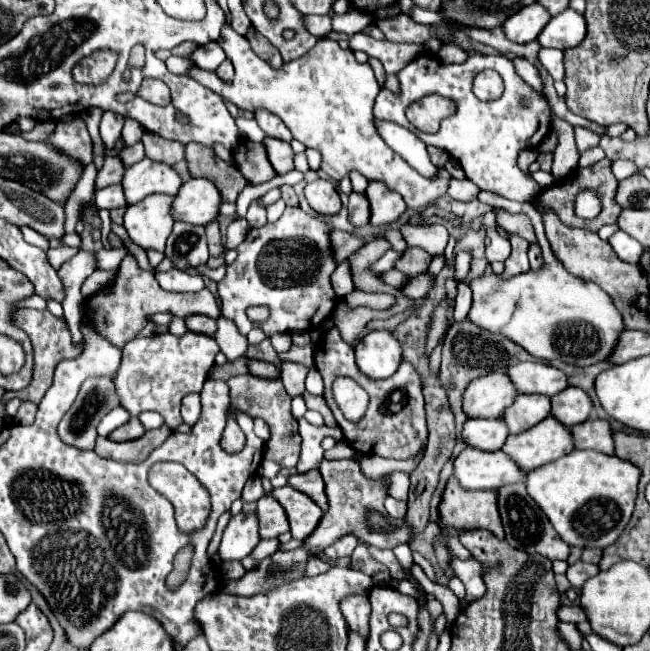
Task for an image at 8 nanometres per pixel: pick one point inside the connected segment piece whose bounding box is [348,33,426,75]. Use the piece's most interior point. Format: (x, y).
(393, 56)

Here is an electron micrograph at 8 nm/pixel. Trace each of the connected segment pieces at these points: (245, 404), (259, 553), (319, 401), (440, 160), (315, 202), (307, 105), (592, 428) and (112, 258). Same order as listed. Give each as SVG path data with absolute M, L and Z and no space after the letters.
M238 375L238 377L232 377L228 381L228 385L230 385L231 408L224 429L222 447L226 451L238 451L240 447L244 447L246 439L244 439L244 433L240 431L240 427L236 423L235 411L246 411L252 417L264 419L268 423L268 427L270 427L272 437L268 441L264 457L276 461L281 468L290 469L296 467L301 451L301 437L298 433L298 421L290 413L292 397L286 393L282 381L280 379L270 381L270 379L260 379L260 377L252 377L252 375Z
M262 539L262 541L256 545L254 553L252 553L252 555L248 555L248 557L242 561L244 569L246 569L246 571L250 571L250 569L254 567L254 563L258 563L258 561L266 559L268 555L276 553L278 549L280 549L280 543L278 543L278 539Z
M304 391L304 401L306 401L306 407L308 407L308 409L314 409L314 411L318 411L318 413L324 417L326 427L336 427L336 421L334 421L334 417L332 417L332 411L328 409L324 397L316 397L316 395Z
M428 147L428 155L430 155L430 161L436 165L436 167L442 167L450 157L444 149L438 149L438 147Z
M316 179L304 187L304 193L306 193L310 207L318 215L334 215L340 211L340 197L338 197L334 183Z
M228 23L224 25L218 43L234 63L234 81L224 83L216 73L208 73L200 67L194 67L188 75L218 95L230 99L238 109L254 111L264 107L278 115L294 139L322 153L322 171L334 181L340 181L344 175L356 169L368 181L384 181L390 189L402 195L410 209L416 211L428 207L446 193L450 179L448 171L438 169L438 181L422 177L378 135L372 123L372 105L380 91L374 71L366 63L360 65L354 59L354 53L342 51L336 41L320 39L304 57L288 61L280 69L274 69L256 57L248 39L234 33Z
M588 419L572 427L576 449L594 449L606 455L614 453L612 427L606 419Z
M126 245L114 249L114 251L98 251L96 257L98 257L98 269L118 269L118 265L122 263L122 259L126 255L132 255L130 249Z

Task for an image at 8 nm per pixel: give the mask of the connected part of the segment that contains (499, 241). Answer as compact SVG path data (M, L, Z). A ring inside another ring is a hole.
M492 227L490 233L486 233L486 235L488 235L490 241L492 241L492 243L486 247L486 259L488 259L488 263L506 261L508 255L510 255L510 241L502 239L502 237L496 233L494 227Z

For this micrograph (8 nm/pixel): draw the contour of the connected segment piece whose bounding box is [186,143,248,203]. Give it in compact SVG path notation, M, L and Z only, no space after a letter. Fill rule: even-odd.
M186 145L186 161L192 177L204 177L218 185L222 199L234 203L240 191L248 185L244 175L232 167L230 163L222 161L212 149L204 145Z

